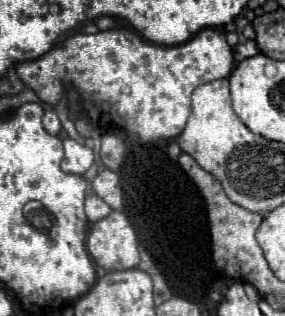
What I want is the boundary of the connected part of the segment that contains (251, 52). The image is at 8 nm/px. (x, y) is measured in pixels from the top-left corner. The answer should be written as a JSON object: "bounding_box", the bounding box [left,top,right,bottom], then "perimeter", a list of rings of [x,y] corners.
{"bounding_box":[233,40,259,62],"perimeter":[[[249,40],[249,42],[245,42],[245,44],[237,44],[233,52],[235,52],[235,60],[239,62],[239,60],[243,60],[243,58],[251,58],[251,56],[255,56],[255,54],[259,52],[259,48],[257,48],[255,40]]]}

